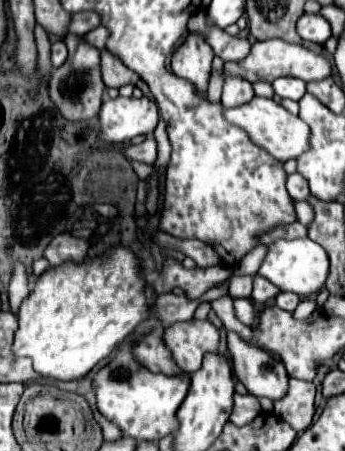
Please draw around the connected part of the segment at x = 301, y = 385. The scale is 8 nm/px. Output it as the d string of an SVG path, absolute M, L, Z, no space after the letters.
M290 378L288 380L288 392L284 394L284 398L274 402L274 412L278 416L286 418L286 422L294 430L302 432L312 424L314 396L316 396L316 388L312 382Z

